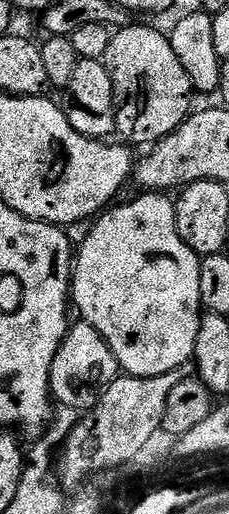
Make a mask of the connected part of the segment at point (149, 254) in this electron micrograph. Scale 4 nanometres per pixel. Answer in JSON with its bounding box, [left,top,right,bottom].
[71,190,203,378]

